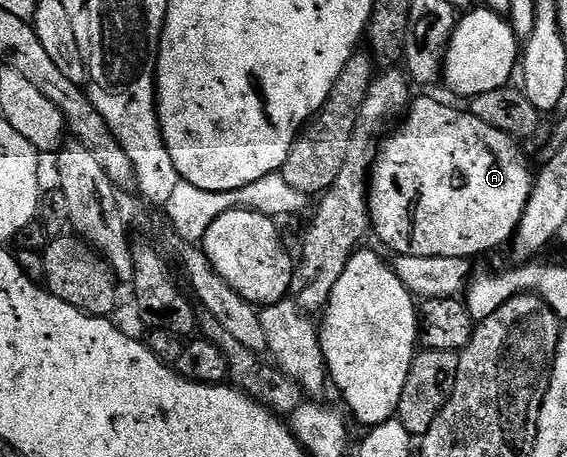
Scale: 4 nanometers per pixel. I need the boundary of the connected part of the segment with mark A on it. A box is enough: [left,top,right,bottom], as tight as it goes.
[368,97,532,260]

